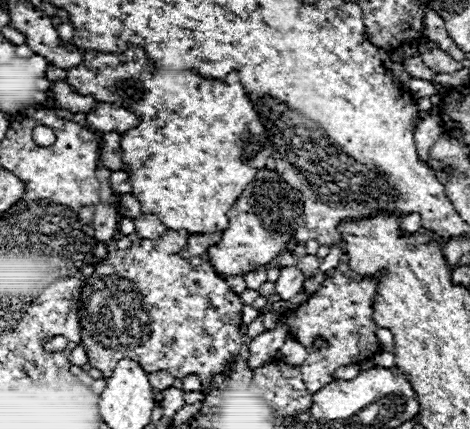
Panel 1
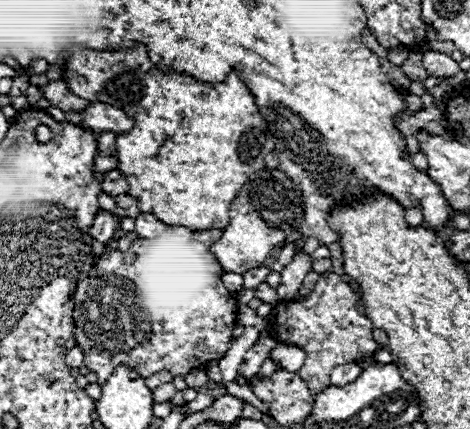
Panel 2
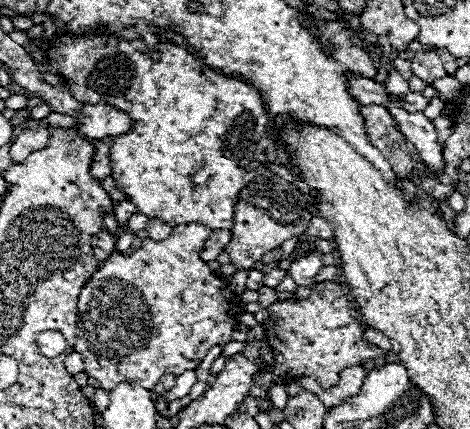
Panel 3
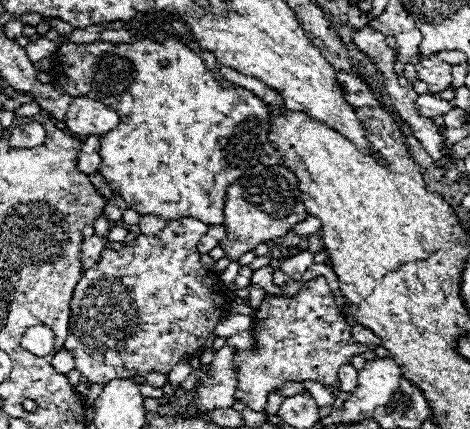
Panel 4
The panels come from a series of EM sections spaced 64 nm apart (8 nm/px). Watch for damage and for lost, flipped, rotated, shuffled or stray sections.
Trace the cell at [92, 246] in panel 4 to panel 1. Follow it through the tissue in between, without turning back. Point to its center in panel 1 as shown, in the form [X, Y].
[107, 220]

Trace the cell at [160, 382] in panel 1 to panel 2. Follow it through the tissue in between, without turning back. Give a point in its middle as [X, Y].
[155, 381]

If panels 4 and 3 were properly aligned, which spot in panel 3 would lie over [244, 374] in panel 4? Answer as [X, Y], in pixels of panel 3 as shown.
[252, 378]

